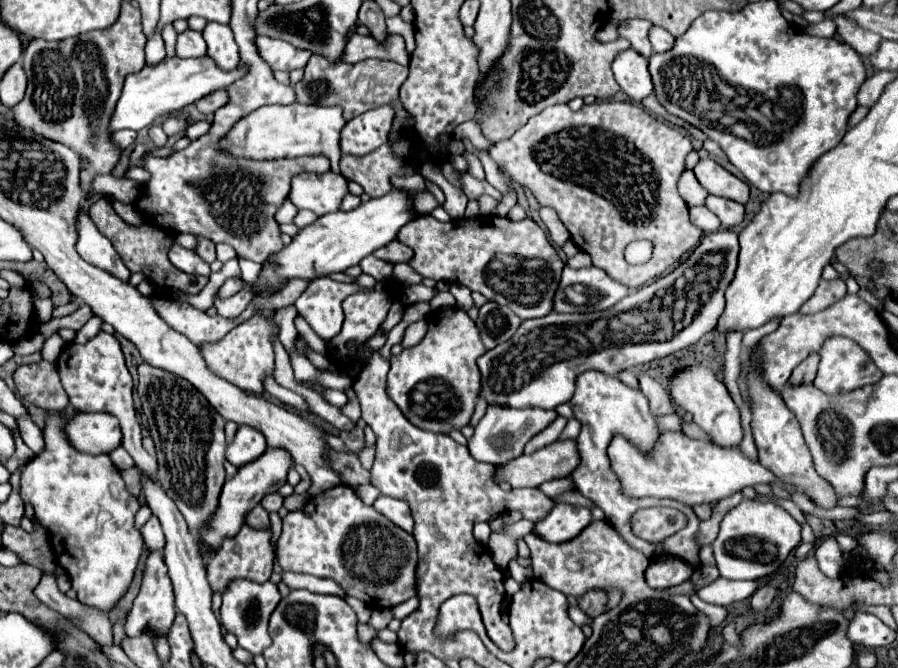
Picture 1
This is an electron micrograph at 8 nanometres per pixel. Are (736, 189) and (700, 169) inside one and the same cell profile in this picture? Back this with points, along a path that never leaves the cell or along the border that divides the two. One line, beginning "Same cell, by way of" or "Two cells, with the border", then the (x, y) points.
Same cell, by way of (733, 190)

